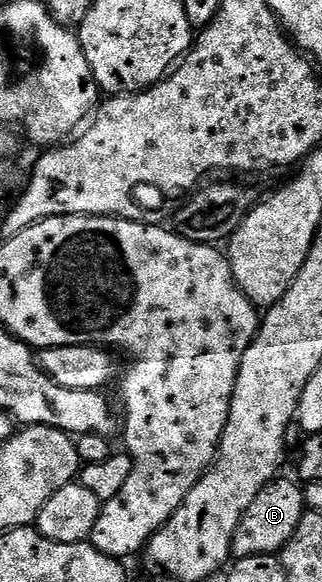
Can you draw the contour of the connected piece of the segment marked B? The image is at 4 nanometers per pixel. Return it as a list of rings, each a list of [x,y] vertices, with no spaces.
[[[283,478],[271,480],[258,494],[258,498],[250,502],[232,539],[232,556],[236,560],[279,553],[280,549],[286,546],[286,542],[294,538],[294,530],[298,530],[298,522],[302,522],[306,511],[306,501],[304,488],[293,480]]]

